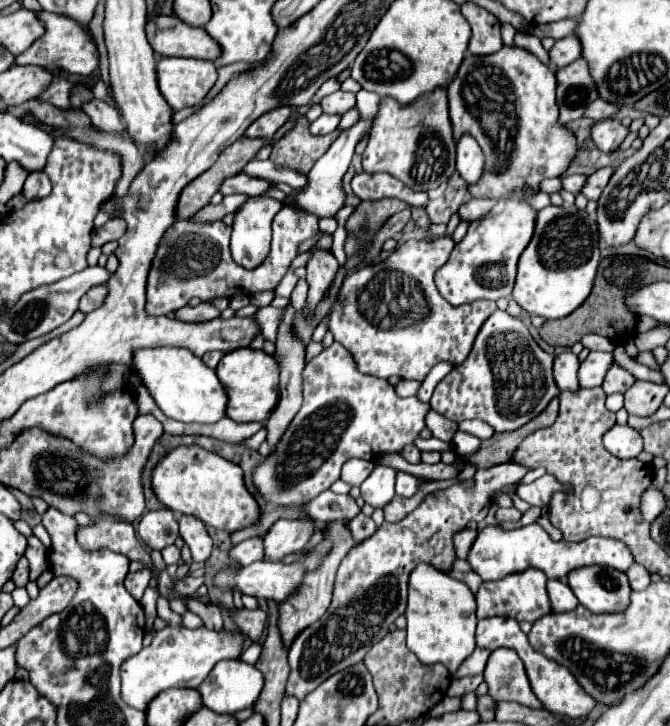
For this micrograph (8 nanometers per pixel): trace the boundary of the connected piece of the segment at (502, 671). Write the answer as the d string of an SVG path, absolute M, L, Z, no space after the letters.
M495 649L485 667L489 695L495 701L515 701L531 709L541 709L541 701L531 691L525 667L519 655L511 649Z

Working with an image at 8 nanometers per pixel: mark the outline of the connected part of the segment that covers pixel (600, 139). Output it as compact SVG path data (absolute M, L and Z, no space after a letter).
M605 119L605 121L597 123L597 125L593 127L593 133L591 133L595 145L597 145L601 151L605 151L605 153L615 151L615 149L623 143L623 139L625 139L627 135L629 135L629 127L625 127L625 125L623 125L621 121L617 121L617 119Z

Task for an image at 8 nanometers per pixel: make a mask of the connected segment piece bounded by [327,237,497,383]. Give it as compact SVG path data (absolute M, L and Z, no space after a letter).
M449 237L439 241L409 239L399 243L389 259L363 265L345 277L339 301L331 309L327 331L351 353L361 373L381 379L399 375L421 383L439 361L455 367L467 359L475 333L497 307L485 299L451 307L439 295L433 275L447 263L453 247L455 243Z

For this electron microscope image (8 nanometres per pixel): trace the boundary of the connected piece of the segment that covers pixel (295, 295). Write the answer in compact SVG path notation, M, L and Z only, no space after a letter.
M301 279L299 283L297 283L297 287L293 289L293 293L291 293L291 305L295 307L295 311L301 311L303 307L305 307L305 299L307 299L307 281L305 279Z

